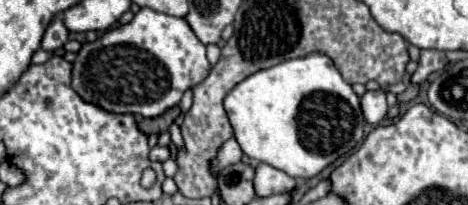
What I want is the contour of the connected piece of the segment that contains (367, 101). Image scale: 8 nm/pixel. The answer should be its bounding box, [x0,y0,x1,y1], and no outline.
[362,90,388,124]

